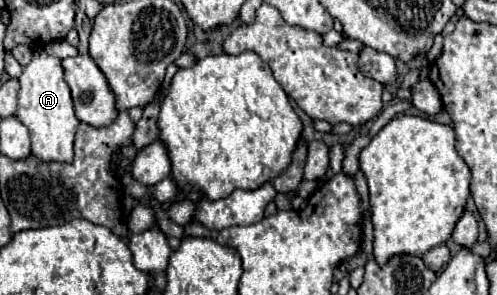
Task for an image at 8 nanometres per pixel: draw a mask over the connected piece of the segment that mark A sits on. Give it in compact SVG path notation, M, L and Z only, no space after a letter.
M44 51L34 53L32 61L24 67L20 75L20 97L18 97L16 119L28 127L30 141L32 141L32 155L38 161L72 163L72 157L74 157L72 145L74 145L74 135L80 121L74 115L70 89L68 89L68 83L64 81L60 59Z

